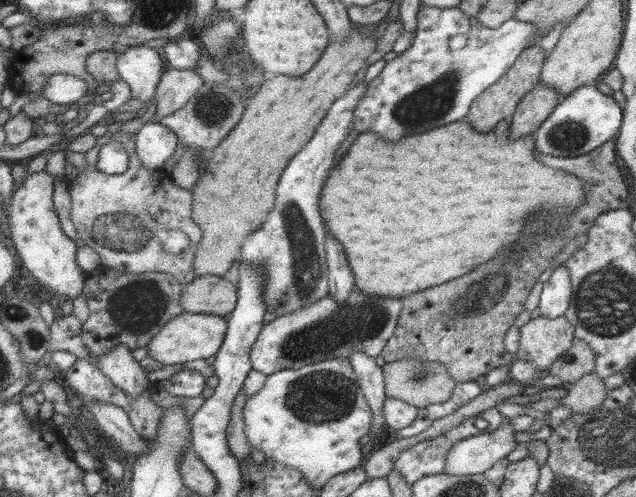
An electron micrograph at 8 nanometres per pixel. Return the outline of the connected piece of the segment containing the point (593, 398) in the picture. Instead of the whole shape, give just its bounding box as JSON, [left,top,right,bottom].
[561,371,608,415]

